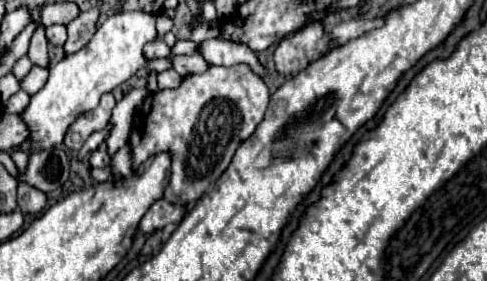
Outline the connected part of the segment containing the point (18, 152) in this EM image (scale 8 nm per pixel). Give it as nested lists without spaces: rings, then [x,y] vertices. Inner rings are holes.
[[[15,146],[15,148],[11,148],[11,150],[7,150],[9,152],[9,156],[15,160],[15,164],[19,166],[19,170],[25,170],[25,166],[27,166],[27,158],[29,158],[29,154],[27,154],[27,150],[23,150],[23,148],[19,148],[19,146]]]

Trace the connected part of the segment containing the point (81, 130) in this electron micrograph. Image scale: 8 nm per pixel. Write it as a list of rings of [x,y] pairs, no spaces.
[[[103,94],[103,98],[101,98],[101,102],[99,102],[97,108],[81,114],[69,126],[69,132],[65,134],[65,146],[72,151],[79,151],[85,143],[85,140],[93,132],[99,132],[99,130],[103,130],[109,124],[113,106],[115,106],[113,94]]]

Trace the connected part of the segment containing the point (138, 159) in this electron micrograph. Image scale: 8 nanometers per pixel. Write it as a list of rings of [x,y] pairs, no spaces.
[[[245,64],[209,66],[201,74],[191,74],[189,78],[183,78],[183,82],[173,90],[153,92],[143,100],[141,110],[137,108],[133,118],[133,128],[129,136],[131,170],[137,170],[153,154],[169,152],[171,176],[163,192],[163,198],[171,204],[187,208],[195,204],[221,178],[239,144],[243,144],[255,132],[257,124],[263,120],[267,104],[269,104],[269,90],[265,82],[257,74],[253,74],[253,70],[249,70],[249,66]]]

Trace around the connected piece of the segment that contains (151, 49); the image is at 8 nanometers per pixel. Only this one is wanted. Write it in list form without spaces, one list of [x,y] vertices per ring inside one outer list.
[[[157,38],[157,40],[151,42],[151,44],[147,44],[147,48],[145,48],[145,58],[147,58],[147,60],[163,58],[163,56],[167,56],[167,44],[165,44],[161,38]]]

